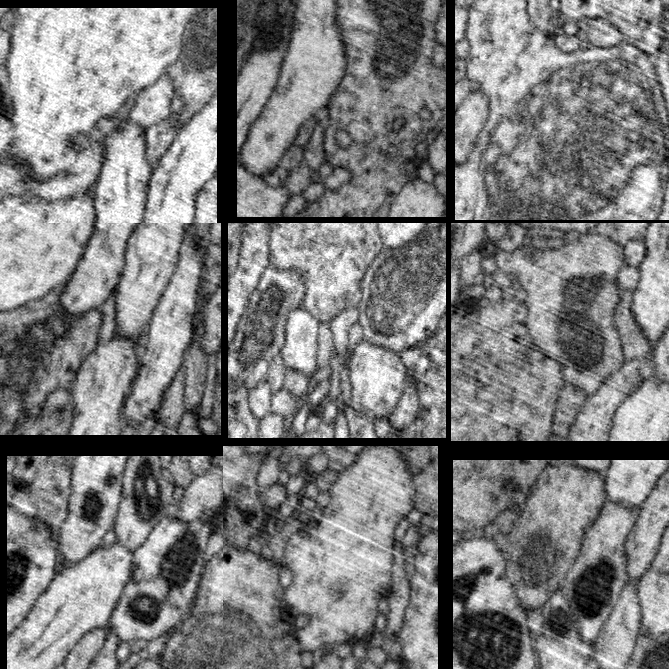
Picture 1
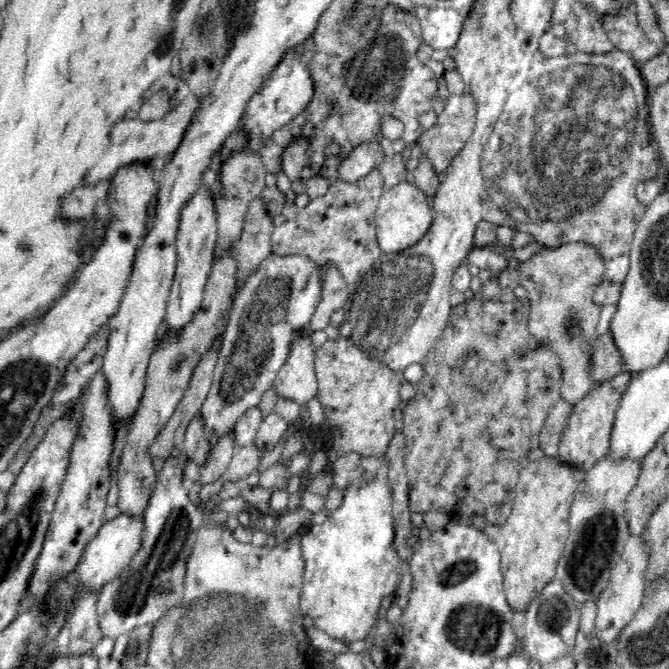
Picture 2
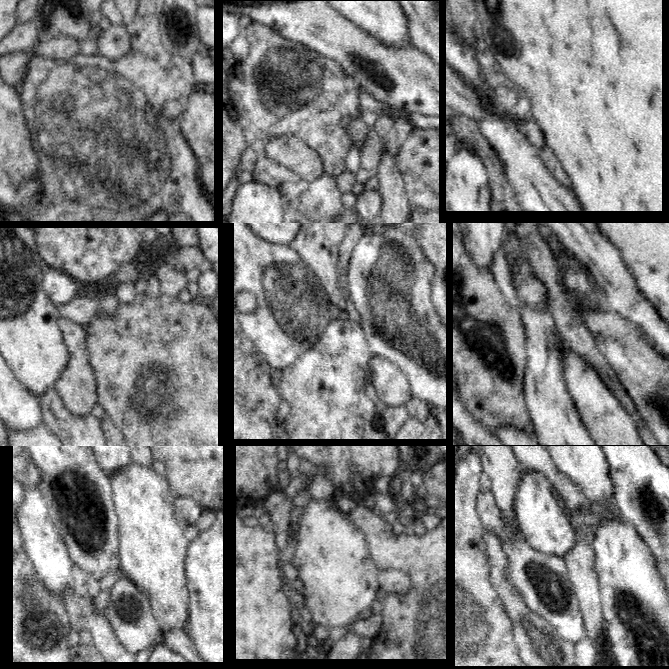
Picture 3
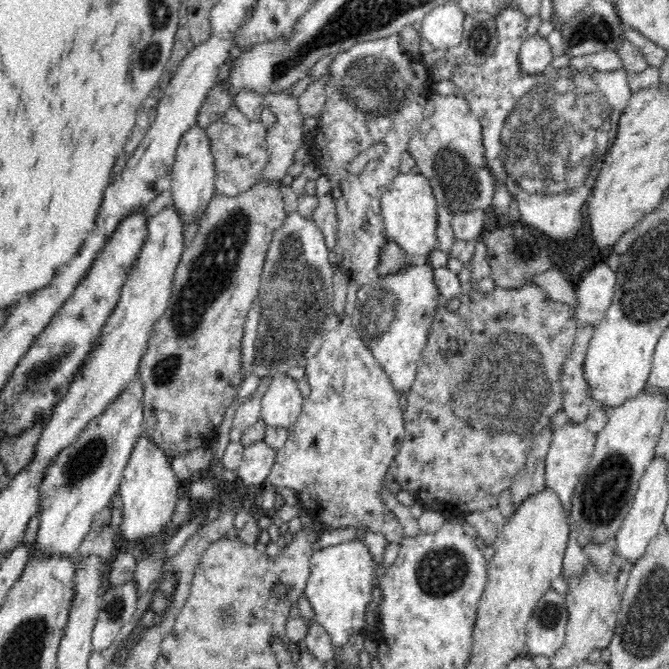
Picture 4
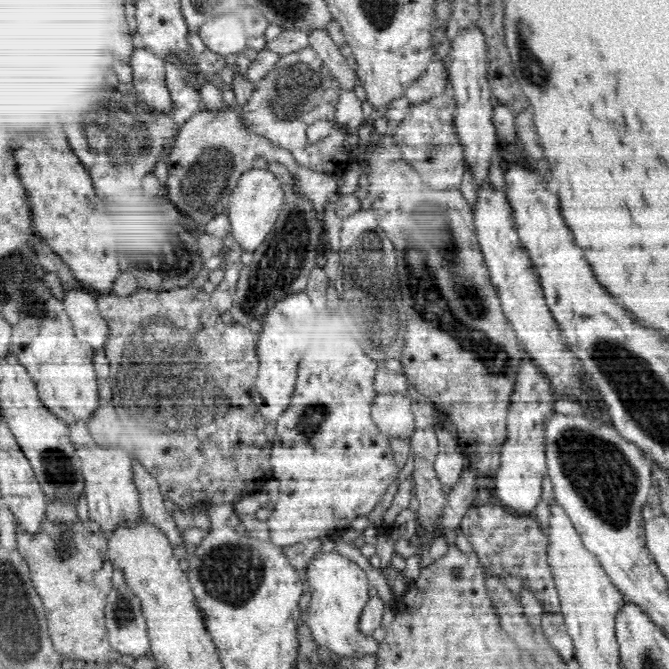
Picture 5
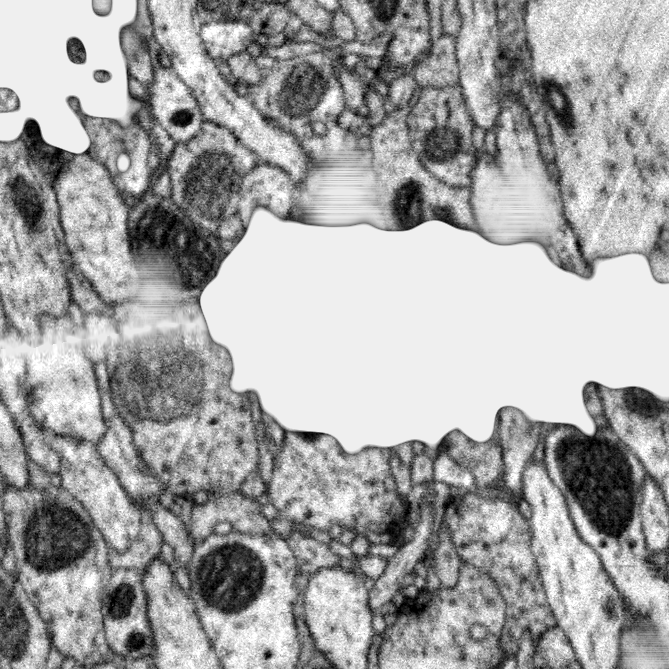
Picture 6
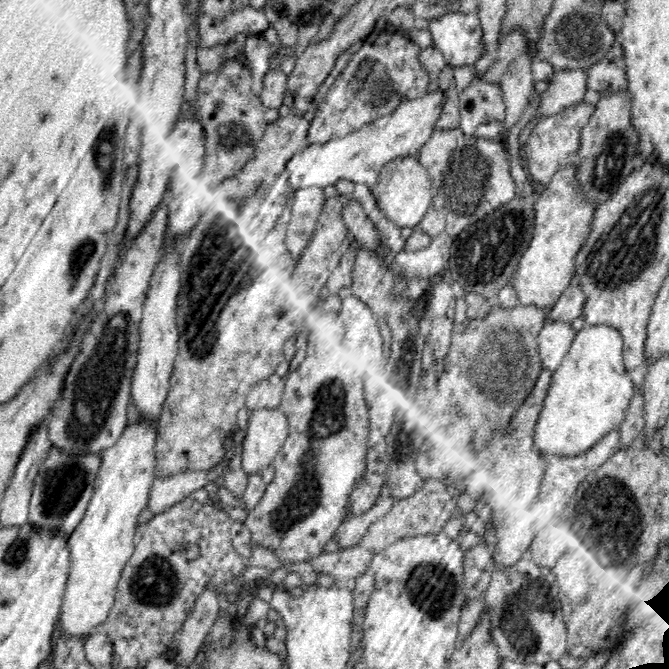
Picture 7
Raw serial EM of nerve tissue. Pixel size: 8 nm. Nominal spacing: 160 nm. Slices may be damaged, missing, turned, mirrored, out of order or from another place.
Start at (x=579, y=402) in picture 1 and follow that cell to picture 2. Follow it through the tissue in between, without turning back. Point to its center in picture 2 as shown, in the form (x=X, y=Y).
(x=557, y=420)

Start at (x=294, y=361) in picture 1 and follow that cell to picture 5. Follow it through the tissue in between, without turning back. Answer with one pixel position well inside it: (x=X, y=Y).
(x=391, y=413)

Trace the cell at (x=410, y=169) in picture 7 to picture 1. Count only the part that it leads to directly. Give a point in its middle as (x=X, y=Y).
(x=416, y=212)

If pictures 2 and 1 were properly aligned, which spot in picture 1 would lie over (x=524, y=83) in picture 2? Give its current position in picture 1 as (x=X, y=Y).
(x=533, y=80)

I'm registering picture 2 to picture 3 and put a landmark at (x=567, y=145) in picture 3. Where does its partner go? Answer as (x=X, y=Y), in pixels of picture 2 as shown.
(x=94, y=158)

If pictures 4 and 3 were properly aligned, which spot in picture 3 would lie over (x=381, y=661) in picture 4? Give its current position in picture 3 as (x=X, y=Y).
(x=300, y=651)

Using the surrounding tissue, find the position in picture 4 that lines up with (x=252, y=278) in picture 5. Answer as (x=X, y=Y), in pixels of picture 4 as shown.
(x=416, y=278)

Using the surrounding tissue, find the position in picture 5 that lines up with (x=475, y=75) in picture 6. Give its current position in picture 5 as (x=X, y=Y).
(x=468, y=75)

